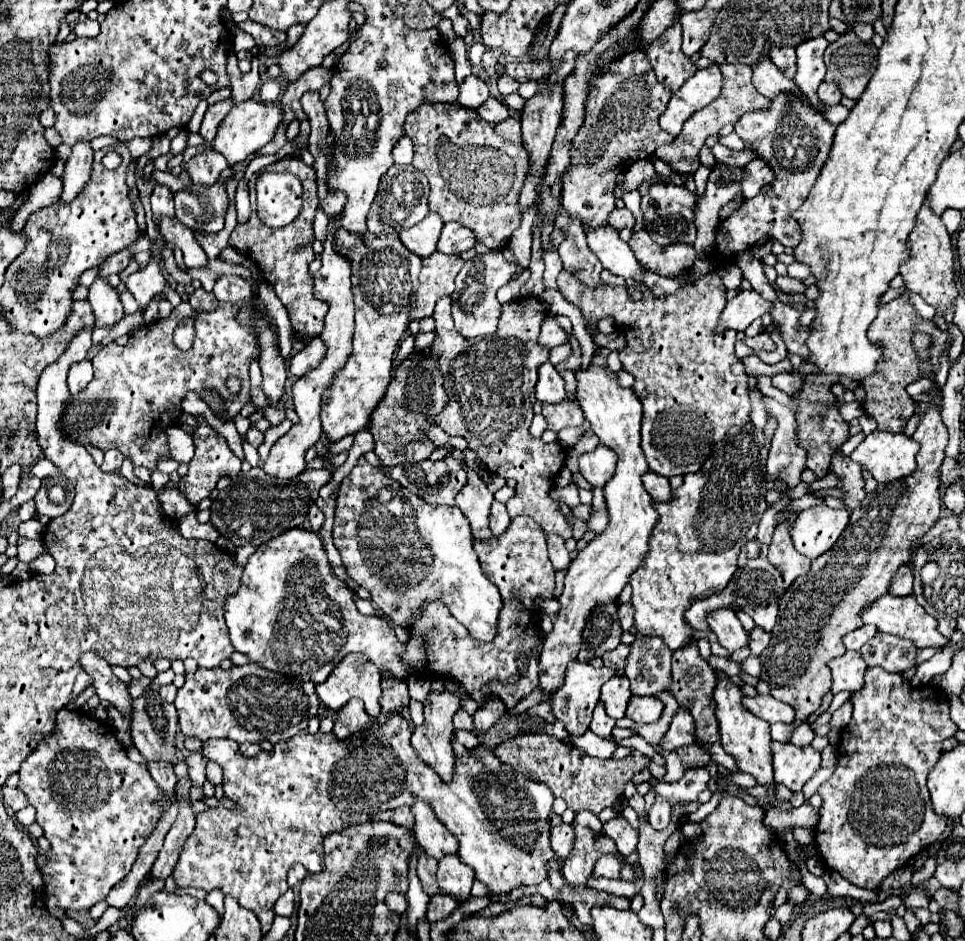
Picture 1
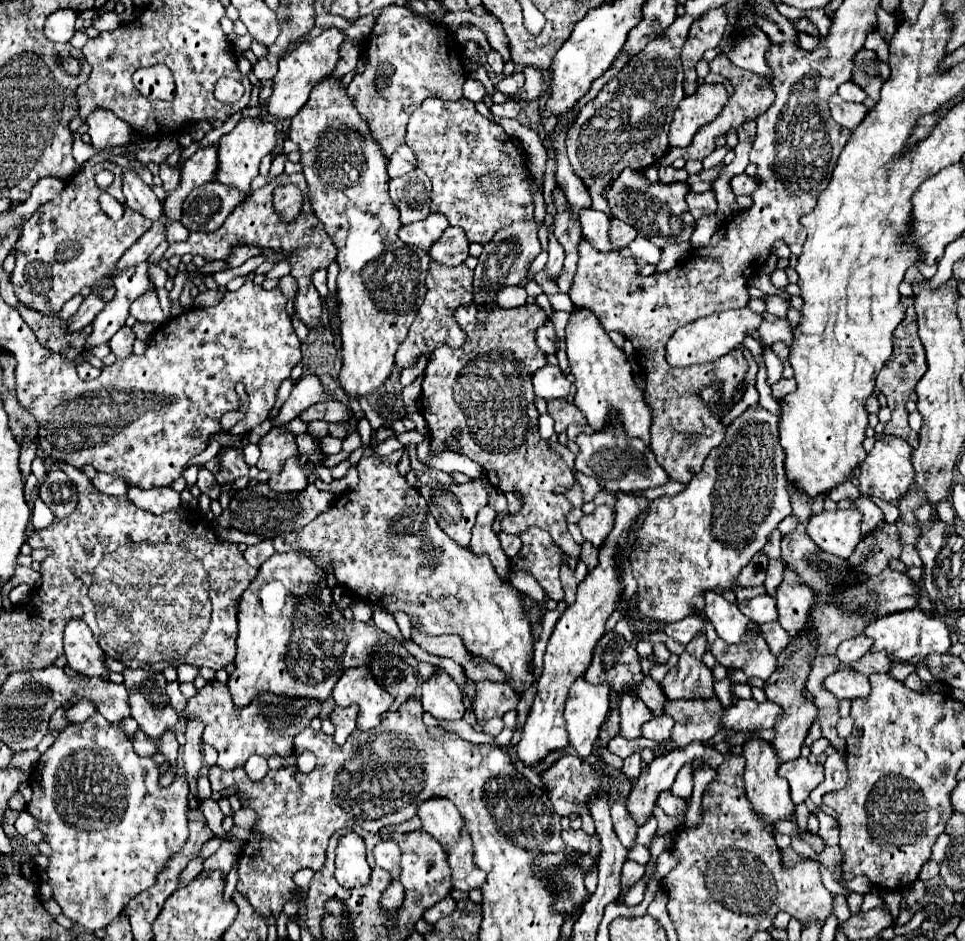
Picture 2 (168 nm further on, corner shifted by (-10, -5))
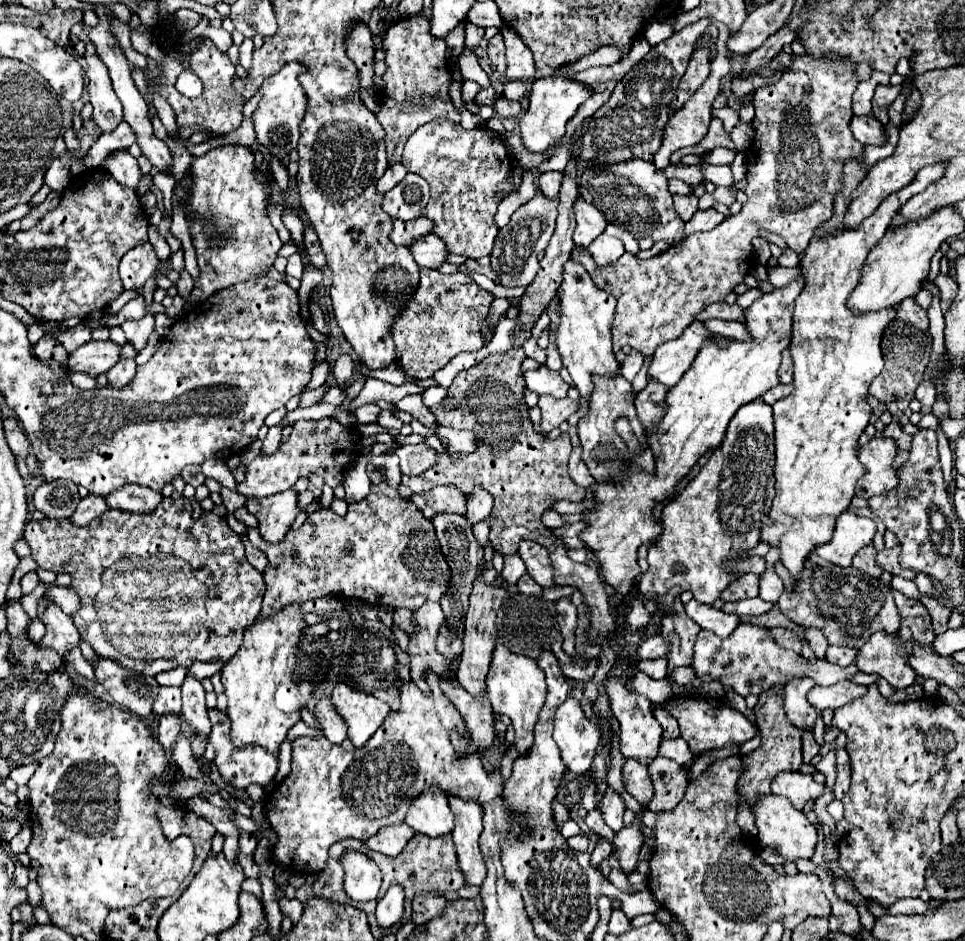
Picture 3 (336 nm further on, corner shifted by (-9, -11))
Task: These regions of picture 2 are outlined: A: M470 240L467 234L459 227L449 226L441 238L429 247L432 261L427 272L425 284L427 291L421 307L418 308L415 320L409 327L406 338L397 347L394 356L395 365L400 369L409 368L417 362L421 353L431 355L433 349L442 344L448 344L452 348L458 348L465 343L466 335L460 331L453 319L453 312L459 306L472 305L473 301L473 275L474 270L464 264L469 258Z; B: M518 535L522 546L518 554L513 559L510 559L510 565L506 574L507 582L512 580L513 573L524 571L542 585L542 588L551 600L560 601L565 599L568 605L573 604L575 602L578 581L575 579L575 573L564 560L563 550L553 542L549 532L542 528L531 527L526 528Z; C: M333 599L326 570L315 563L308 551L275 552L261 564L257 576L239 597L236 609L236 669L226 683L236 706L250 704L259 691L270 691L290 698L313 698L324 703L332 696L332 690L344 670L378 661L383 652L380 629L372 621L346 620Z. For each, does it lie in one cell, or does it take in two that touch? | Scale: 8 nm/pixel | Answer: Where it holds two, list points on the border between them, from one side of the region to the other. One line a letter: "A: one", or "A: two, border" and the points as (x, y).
A: two, border (432, 261), (436, 260), (450, 266), (463, 264)
B: two, border (564, 560), (559, 567), (559, 580), (564, 598)
C: one

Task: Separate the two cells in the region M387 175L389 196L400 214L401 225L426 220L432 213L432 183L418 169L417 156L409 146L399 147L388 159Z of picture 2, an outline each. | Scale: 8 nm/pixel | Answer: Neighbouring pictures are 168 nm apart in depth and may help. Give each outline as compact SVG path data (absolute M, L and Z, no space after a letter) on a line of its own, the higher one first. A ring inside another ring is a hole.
M403 145L388 159L387 175L389 179L409 174L411 170L418 169L417 156L409 146Z
M421 169L389 179L388 192L402 226L426 220L432 213L432 183Z

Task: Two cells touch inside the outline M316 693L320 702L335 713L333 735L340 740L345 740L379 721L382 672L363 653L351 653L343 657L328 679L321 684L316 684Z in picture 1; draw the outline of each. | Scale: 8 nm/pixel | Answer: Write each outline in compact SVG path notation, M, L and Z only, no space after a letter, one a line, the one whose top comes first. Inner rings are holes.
M351 653L343 657L343 660L333 669L328 679L321 684L316 684L316 693L318 693L320 702L326 708L328 707L328 709L332 710L333 713L336 713L343 705L346 705L351 698L363 700L364 710L370 717L379 721L381 714L379 701L382 696L382 672L363 653Z
M351 698L335 713L334 722L333 735L340 740L345 740L368 729L368 726L377 723L377 720L364 710L363 700Z

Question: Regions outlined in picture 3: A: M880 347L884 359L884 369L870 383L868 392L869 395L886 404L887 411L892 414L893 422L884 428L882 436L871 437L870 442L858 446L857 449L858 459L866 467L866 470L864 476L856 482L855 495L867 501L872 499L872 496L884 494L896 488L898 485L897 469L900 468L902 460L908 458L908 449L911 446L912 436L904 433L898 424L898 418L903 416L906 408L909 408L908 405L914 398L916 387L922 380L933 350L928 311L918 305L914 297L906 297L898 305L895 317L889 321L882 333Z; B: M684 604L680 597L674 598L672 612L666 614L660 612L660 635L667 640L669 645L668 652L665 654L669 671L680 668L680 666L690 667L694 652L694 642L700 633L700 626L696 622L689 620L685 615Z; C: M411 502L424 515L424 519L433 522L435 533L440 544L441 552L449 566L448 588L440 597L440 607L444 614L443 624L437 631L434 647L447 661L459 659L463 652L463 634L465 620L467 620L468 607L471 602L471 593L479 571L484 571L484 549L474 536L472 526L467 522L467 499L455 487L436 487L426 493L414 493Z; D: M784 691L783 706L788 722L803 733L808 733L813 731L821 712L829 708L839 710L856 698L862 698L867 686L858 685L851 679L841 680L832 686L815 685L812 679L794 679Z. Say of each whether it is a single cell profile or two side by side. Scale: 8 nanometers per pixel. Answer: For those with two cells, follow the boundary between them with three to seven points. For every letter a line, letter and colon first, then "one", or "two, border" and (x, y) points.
A: two, border (882, 435), (891, 437), (894, 440), (896, 453), (892, 463), (897, 468)
B: one
C: two, border (464, 515), (441, 513), (430, 520)
D: two, border (814, 684), (807, 691), (806, 699), (820, 712)

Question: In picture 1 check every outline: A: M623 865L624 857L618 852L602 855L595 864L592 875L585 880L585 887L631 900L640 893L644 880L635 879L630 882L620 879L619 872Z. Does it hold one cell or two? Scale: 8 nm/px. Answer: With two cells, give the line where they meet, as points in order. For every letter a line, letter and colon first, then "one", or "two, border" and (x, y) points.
A: two, border (592, 875), (606, 877), (619, 878)

